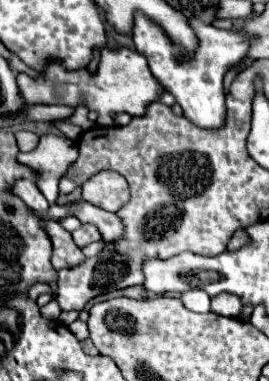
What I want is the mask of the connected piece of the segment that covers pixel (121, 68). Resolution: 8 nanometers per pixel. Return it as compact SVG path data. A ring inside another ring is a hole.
M121 47L117 51L103 49L101 61L97 69L91 73L89 67L81 69L65 69L61 61L49 61L37 77L29 77L25 73L17 73L17 87L21 93L21 99L25 105L67 105L71 109L87 107L89 111L95 111L99 115L99 125L109 127L113 125L111 115L127 111L129 115L143 115L149 101L157 101L157 95L163 91L163 87L155 81L147 67L147 59L131 51L127 47Z

